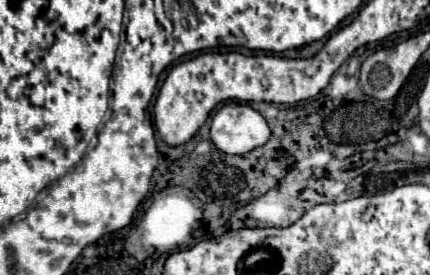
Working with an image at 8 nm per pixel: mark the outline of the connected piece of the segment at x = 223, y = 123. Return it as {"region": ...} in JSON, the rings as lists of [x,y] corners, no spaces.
{"region":[[[226,103],[212,117],[212,143],[230,155],[244,155],[270,137],[266,119],[246,103]]]}

